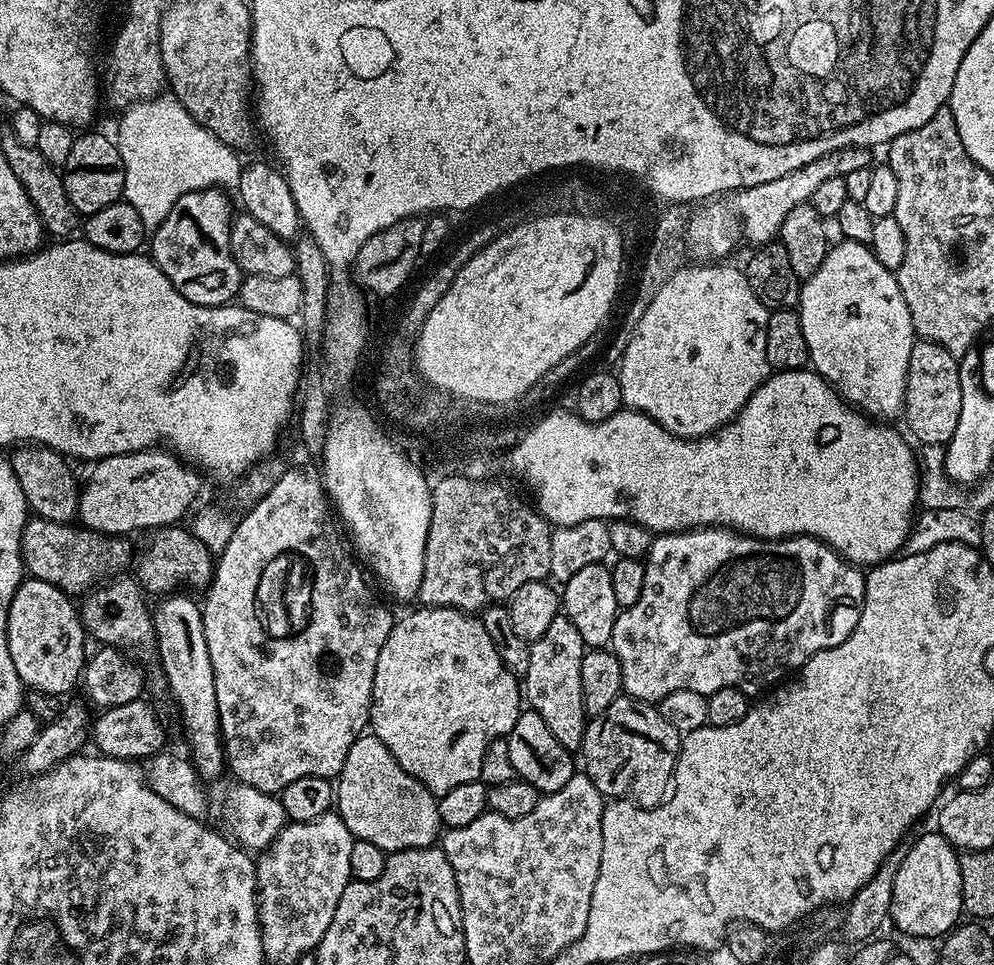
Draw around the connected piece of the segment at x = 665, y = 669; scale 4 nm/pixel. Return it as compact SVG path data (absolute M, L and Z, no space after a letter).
M719 526L689 528L687 532L665 532L653 539L644 560L644 569L646 582L642 582L642 595L638 597L638 602L634 602L634 606L623 609L617 615L610 650L622 666L623 695L631 696L633 700L645 700L650 705L666 698L666 694L674 694L674 690L694 690L708 697L714 690L740 685L748 690L752 690L755 684L760 688L765 687L764 689L779 685L814 654L846 642L854 626L858 626L858 618L864 605L865 573L835 552L829 544L824 544L813 536L785 536L783 540L760 540L757 536L745 536L742 532L733 532L731 528Z

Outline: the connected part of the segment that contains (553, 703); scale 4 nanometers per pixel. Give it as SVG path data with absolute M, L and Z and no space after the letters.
M557 614L554 622L546 629L542 638L531 641L530 666L522 677L522 696L527 707L546 722L550 734L562 742L569 750L576 750L584 742L584 703L582 702L582 658L586 646L582 642L582 634L574 627L574 622L563 614Z

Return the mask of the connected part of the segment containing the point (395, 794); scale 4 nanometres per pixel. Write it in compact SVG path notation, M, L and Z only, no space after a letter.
M362 734L350 746L346 754L346 762L342 762L342 770L334 780L334 808L346 824L350 834L358 840L374 842L386 854L410 850L411 848L430 848L437 843L442 832L437 797L423 784L421 780L416 780L386 750L382 741L371 734Z

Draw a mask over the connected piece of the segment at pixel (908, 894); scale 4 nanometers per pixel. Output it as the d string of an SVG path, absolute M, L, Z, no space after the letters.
M936 830L913 839L894 877L891 923L896 923L897 930L908 936L943 938L956 927L963 912L962 870L957 849Z

